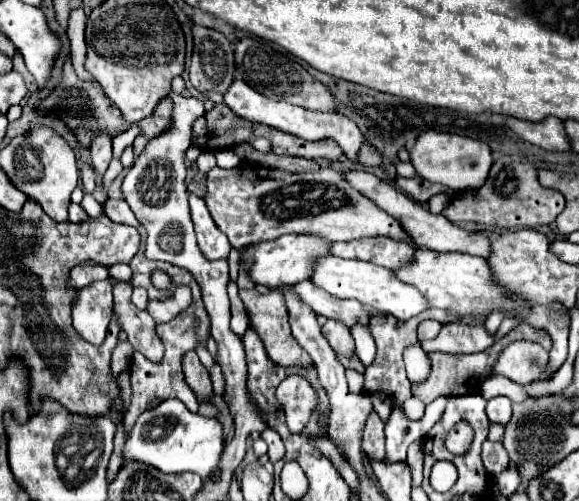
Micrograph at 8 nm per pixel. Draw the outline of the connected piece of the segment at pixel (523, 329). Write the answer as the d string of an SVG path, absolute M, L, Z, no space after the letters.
M520 324L516 328L512 328L504 338L500 338L498 342L494 342L490 348L476 352L476 354L446 354L446 352L432 352L428 354L432 360L432 372L428 376L428 380L420 386L412 388L412 394L416 398L420 398L424 404L432 402L436 396L458 396L458 394L474 394L480 392L480 384L490 376L490 366L494 366L494 358L498 358L498 350L502 350L502 346L508 346L512 340L534 340L538 344L542 344L546 350L552 348L552 340L550 336L540 330L540 328L532 328L528 324Z

